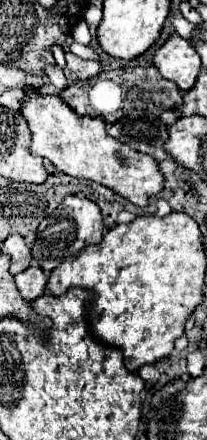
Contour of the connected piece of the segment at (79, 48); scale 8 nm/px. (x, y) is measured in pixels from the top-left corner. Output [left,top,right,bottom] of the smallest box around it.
[69,41,99,59]

